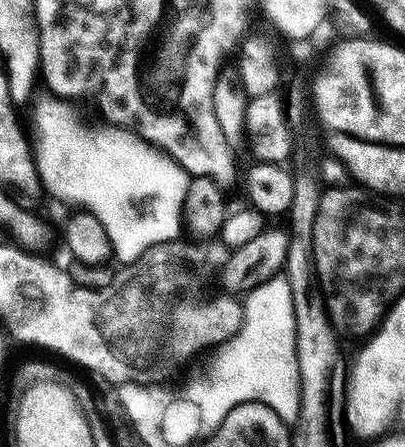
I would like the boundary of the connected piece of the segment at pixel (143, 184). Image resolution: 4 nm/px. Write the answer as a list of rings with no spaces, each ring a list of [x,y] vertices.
[[[44,96],[36,106],[36,138],[34,134],[36,168],[45,189],[64,202],[74,202],[74,206],[83,208],[98,216],[106,236],[112,241],[112,253],[115,261],[127,264],[134,261],[151,246],[163,242],[174,242],[182,234],[182,215],[190,175],[179,164],[165,156],[155,146],[136,137],[131,129],[103,128],[87,130],[80,123],[71,105],[55,96]]]

